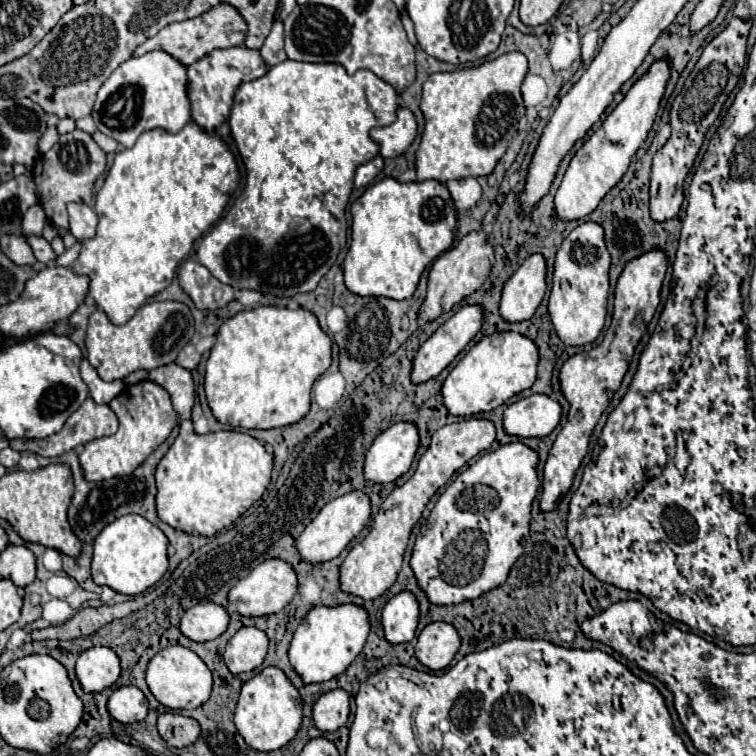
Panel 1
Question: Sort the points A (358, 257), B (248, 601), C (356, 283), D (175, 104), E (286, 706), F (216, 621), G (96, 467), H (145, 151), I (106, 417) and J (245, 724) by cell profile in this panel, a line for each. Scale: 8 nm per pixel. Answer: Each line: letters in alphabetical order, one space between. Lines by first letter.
A C
B
D
E J
F
G
H
I

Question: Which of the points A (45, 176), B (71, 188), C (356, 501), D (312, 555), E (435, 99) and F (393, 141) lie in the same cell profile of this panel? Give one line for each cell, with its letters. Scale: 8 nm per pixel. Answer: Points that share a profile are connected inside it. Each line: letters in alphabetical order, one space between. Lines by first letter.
A B
C D
E
F

